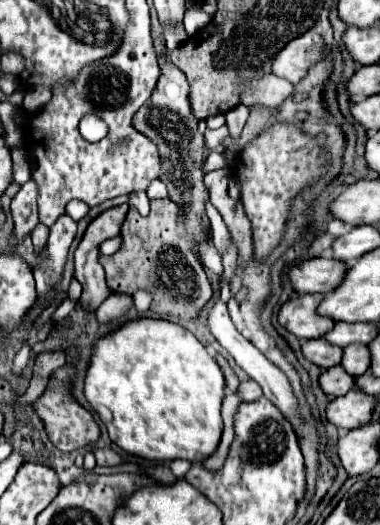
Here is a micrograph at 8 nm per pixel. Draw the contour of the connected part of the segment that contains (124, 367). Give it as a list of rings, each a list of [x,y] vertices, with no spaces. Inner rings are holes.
[[[136,318],[98,338],[84,378],[84,396],[108,428],[110,440],[130,454],[156,462],[176,458],[194,462],[216,450],[222,436],[222,388],[222,370],[204,344],[190,330],[162,318]]]

